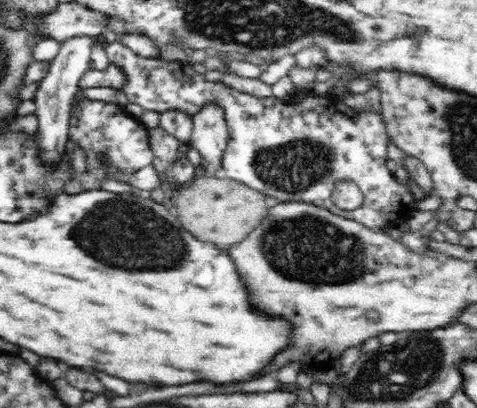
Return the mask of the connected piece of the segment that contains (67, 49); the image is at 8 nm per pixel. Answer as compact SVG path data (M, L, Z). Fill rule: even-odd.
M86 35L71 37L61 43L61 50L51 61L51 67L39 89L33 97L36 102L36 116L38 116L38 143L40 163L55 164L59 162L64 148L68 145L68 127L72 108L72 99L79 95L77 89L80 80L91 62L91 49L95 37Z

